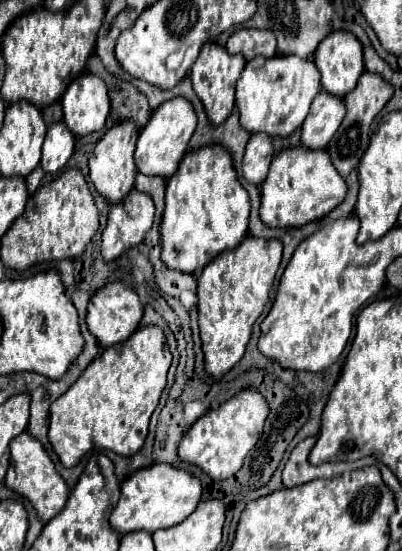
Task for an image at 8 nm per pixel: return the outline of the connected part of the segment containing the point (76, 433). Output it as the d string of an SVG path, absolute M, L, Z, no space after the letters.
M157 325L139 327L125 343L105 349L95 361L91 361L91 365L69 387L69 391L63 393L51 405L49 443L51 443L53 451L57 453L59 461L65 467L75 467L79 463L79 459L93 447L111 449L123 457L135 455L143 447L143 441L147 437L149 419L151 419L151 413L155 411L155 407L159 405L159 397L165 389L169 365L171 365L171 353L165 345L165 333Z

